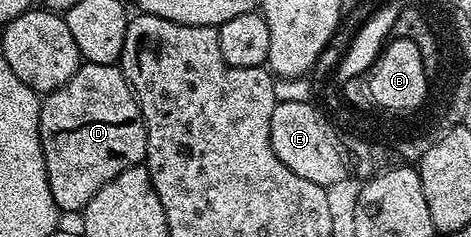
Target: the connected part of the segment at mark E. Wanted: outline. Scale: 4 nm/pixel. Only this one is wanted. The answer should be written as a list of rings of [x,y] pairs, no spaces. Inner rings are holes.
[[[312,101],[277,103],[275,112],[271,112],[271,148],[295,176],[303,176],[303,180],[311,180],[311,184],[333,188],[344,176],[345,168],[347,172],[347,166],[334,135],[313,105]]]

